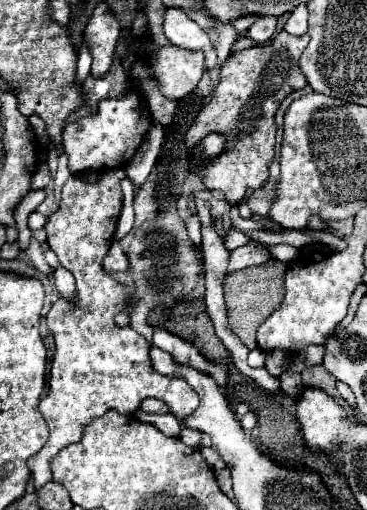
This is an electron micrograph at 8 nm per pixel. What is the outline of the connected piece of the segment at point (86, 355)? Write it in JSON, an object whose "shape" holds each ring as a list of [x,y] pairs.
{"shape":[[[122,168],[104,172],[100,176],[100,180],[96,180],[96,182],[86,182],[86,180],[72,176],[62,188],[60,208],[48,216],[46,226],[44,226],[46,236],[48,236],[46,238],[48,246],[56,252],[60,264],[66,270],[70,270],[76,278],[78,298],[76,298],[76,302],[68,302],[68,300],[60,298],[56,304],[52,304],[50,312],[46,314],[46,324],[48,324],[52,336],[54,336],[56,352],[54,352],[52,368],[50,368],[50,376],[48,376],[48,394],[46,394],[46,398],[40,400],[40,412],[42,412],[42,416],[48,424],[50,438],[48,438],[48,442],[44,444],[44,448],[40,452],[36,452],[34,456],[28,458],[28,468],[32,472],[36,490],[52,480],[50,460],[62,448],[80,442],[84,428],[94,418],[104,416],[108,410],[116,410],[120,414],[134,414],[140,408],[140,402],[144,398],[160,398],[172,408],[172,414],[178,420],[182,420],[186,414],[196,410],[198,402],[200,402],[198,394],[186,384],[186,380],[174,378],[174,376],[162,376],[150,366],[150,356],[148,356],[150,344],[144,340],[144,336],[140,336],[132,328],[118,328],[114,324],[116,314],[130,312],[130,306],[126,302],[128,300],[128,290],[104,272],[102,260],[104,260],[104,256],[106,256],[106,252],[112,244],[112,234],[114,234],[114,228],[116,228],[116,220],[118,220],[118,214],[122,210],[120,182],[124,178],[126,178],[126,172]]]}

